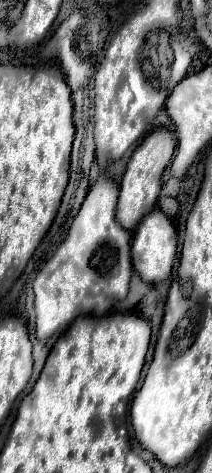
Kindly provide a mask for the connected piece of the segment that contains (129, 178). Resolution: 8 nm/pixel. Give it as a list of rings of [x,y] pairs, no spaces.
[[[158,128],[152,134],[148,134],[142,144],[134,150],[126,174],[122,178],[120,184],[120,198],[118,198],[118,208],[116,208],[116,220],[126,228],[126,230],[134,230],[138,226],[138,222],[150,212],[154,210],[158,196],[160,196],[160,186],[162,186],[162,172],[168,166],[170,158],[174,152],[174,140],[170,136],[168,130]]]

